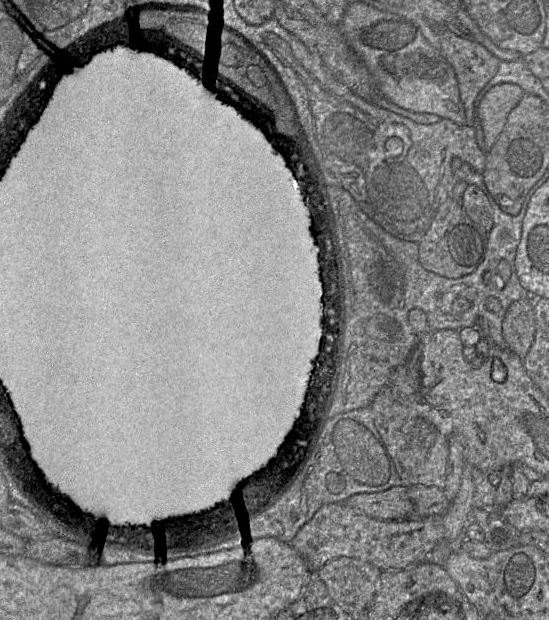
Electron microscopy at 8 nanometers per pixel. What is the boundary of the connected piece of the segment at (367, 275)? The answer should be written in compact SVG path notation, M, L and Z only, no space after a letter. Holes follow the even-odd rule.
M463 163L454 173L454 180L480 188L487 196L493 213L493 226L488 232L488 242L482 262L472 273L455 279L442 277L424 269L419 261L418 243L391 235L361 210L347 190L338 186L326 185L341 248L345 283L345 332L342 341L342 359L333 402L327 411L328 419L341 413L371 407L377 393L388 384L393 371L408 358L417 345L418 333L410 326L408 320L409 312L413 309L421 309L426 314L428 325L432 330L450 329L459 332L463 328L477 328L482 335L487 337L487 340L501 349L508 350L502 333L506 311L514 301L532 297L520 284L515 270L515 257L521 240L522 222L532 195L524 199L520 212L512 216L503 212L495 202L487 190L482 173L474 170L467 163ZM501 260L507 261L510 267L511 274L508 281L504 281L498 275L497 265ZM489 297L499 300L499 311L492 312L487 309L486 302Z

